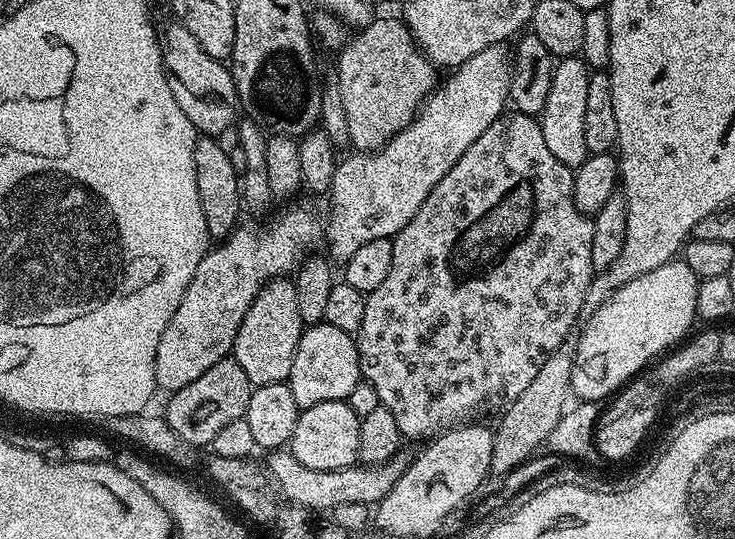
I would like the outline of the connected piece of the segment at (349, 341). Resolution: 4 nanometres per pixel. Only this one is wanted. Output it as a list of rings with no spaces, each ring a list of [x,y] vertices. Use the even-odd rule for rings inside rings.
[[[323,322],[305,327],[300,333],[300,341],[294,350],[294,366],[290,366],[290,374],[286,381],[290,394],[294,394],[294,402],[300,409],[318,406],[318,402],[347,401],[350,390],[354,390],[354,386],[361,379],[360,359],[353,333],[343,332],[338,330],[338,326],[330,326]]]

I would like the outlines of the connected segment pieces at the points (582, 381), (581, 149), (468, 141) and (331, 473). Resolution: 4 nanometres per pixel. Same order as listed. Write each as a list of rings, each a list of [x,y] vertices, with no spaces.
[[[677,258],[669,264],[658,266],[658,270],[650,270],[650,274],[642,274],[642,278],[626,282],[626,286],[619,288],[605,304],[598,306],[596,313],[583,325],[584,329],[583,327],[579,329],[580,336],[578,332],[571,395],[580,402],[603,401],[603,396],[611,397],[649,362],[655,361],[661,354],[679,345],[689,335],[688,327],[691,326],[692,320],[697,319],[697,283],[698,277],[694,274],[694,270],[690,270],[690,266],[686,266],[683,259]]]
[[[579,55],[563,57],[553,67],[550,95],[546,98],[544,111],[538,119],[542,138],[546,138],[546,147],[558,162],[573,170],[588,159],[590,153],[586,146],[586,90],[590,69]]]
[[[507,43],[478,50],[474,58],[462,62],[449,75],[452,77],[445,84],[443,81],[433,88],[432,95],[425,100],[415,118],[401,132],[394,134],[394,138],[390,138],[375,152],[356,152],[337,163],[330,189],[332,209],[328,212],[328,224],[326,220],[327,255],[337,265],[347,264],[360,247],[366,246],[366,242],[374,238],[391,238],[400,233],[402,226],[406,226],[406,222],[418,214],[418,206],[430,198],[430,190],[434,190],[434,186],[438,186],[438,182],[450,174],[454,162],[458,162],[458,158],[462,158],[462,154],[466,154],[466,150],[470,150],[470,146],[482,138],[485,130],[499,116],[505,115],[510,100],[508,91],[512,81],[512,58],[513,53]]]
[[[276,450],[269,456],[272,457],[268,460],[268,472],[272,475],[273,482],[280,487],[279,495],[285,501],[307,510],[314,508],[331,510],[338,506],[346,506],[349,502],[362,502],[369,506],[379,505],[380,501],[386,498],[386,494],[390,494],[394,482],[398,482],[406,467],[405,461],[393,458],[387,464],[353,466],[319,472],[310,470],[310,466],[302,466],[302,462],[298,462],[298,458],[294,458],[288,450]]]

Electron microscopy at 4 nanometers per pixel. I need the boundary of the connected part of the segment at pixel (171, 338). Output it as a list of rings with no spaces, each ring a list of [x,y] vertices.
[[[288,208],[269,224],[241,223],[229,236],[224,237],[198,262],[190,286],[174,318],[166,322],[162,338],[158,338],[158,354],[154,358],[156,387],[171,394],[190,386],[214,366],[214,362],[229,359],[238,326],[246,318],[246,310],[254,302],[265,281],[284,278],[295,273],[306,254],[313,251],[316,239],[322,236],[322,224],[312,212],[304,208]]]

